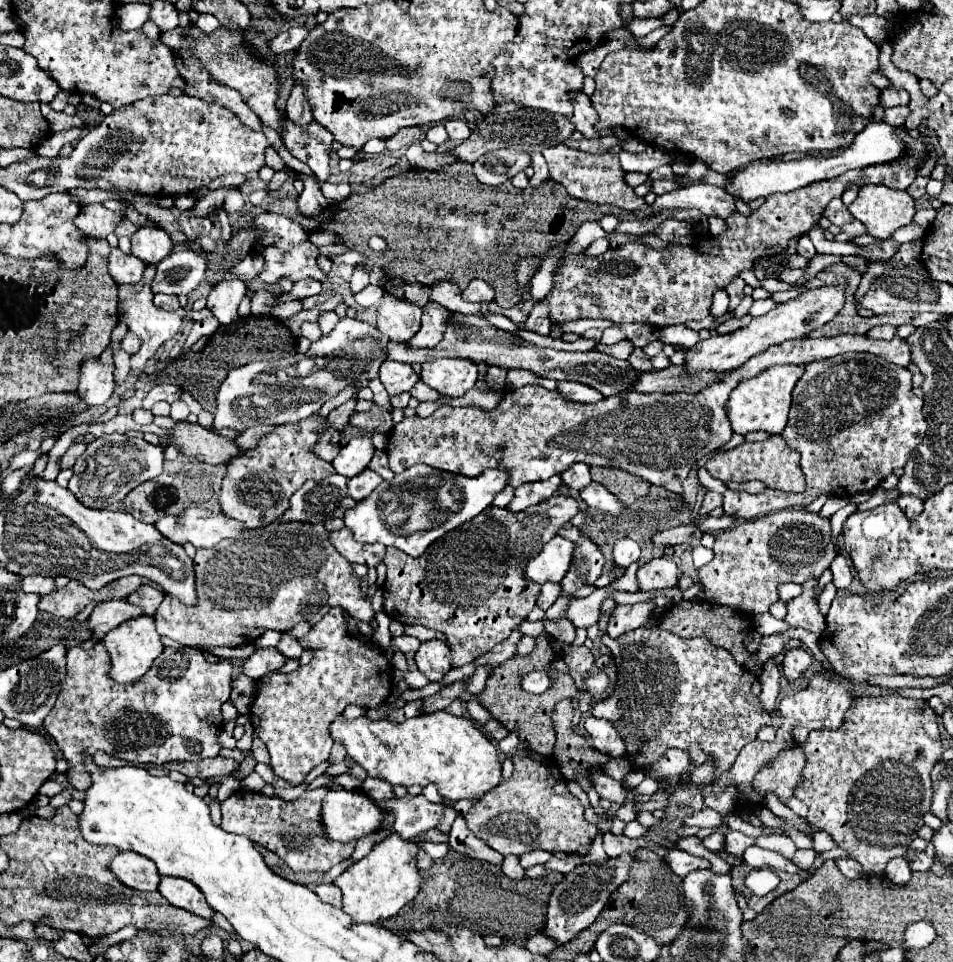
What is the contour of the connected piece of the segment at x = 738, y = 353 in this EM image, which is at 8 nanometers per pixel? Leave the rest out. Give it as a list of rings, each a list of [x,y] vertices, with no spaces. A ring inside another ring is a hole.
[[[824,286],[824,288],[818,288],[818,290],[808,290],[802,296],[798,296],[796,300],[778,304],[768,314],[752,318],[752,322],[748,326],[744,326],[736,332],[730,332],[730,334],[724,334],[724,336],[720,336],[720,334],[710,336],[708,340],[698,342],[692,348],[688,348],[686,358],[684,358],[686,372],[688,374],[698,374],[702,370],[712,370],[712,372],[722,374],[722,372],[736,370],[746,360],[764,352],[772,344],[780,344],[784,340],[794,340],[794,338],[804,338],[812,330],[822,328],[828,320],[832,320],[840,312],[842,306],[844,306],[844,286],[838,286],[838,288]]]

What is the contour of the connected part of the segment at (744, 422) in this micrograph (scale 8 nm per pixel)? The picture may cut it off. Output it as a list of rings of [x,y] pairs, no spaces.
[[[772,366],[754,378],[742,380],[730,394],[728,418],[736,434],[748,434],[752,430],[766,430],[770,434],[780,434],[788,422],[788,410],[792,400],[792,388],[804,374],[804,366]]]

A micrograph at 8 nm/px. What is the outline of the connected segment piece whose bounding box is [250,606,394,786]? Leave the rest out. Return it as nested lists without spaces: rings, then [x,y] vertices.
[[[332,606],[298,642],[314,652],[310,664],[290,674],[268,674],[268,678],[258,682],[258,694],[250,708],[252,726],[268,746],[274,774],[290,786],[302,784],[314,766],[328,760],[334,744],[328,728],[334,718],[342,714],[348,704],[380,708],[392,692],[394,676],[394,668],[380,646],[348,632],[346,614],[340,606]]]

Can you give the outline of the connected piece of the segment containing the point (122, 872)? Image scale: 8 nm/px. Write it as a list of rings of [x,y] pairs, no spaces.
[[[118,852],[116,858],[112,858],[108,870],[128,888],[154,892],[160,882],[160,874],[156,870],[156,864],[148,858],[142,858],[134,852]]]

